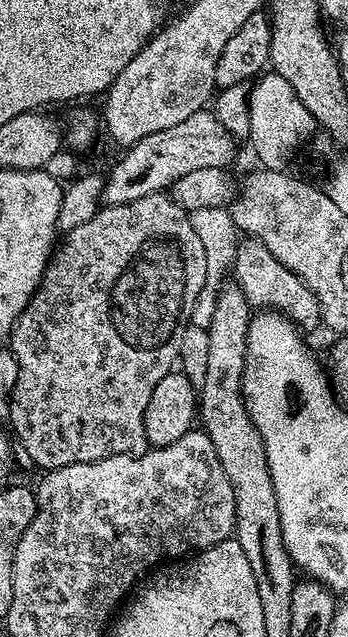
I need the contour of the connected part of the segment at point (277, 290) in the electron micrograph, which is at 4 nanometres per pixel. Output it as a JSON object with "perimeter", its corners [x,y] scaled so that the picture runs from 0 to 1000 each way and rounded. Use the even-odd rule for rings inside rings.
{"perimeter":[[[718,372],[701,374],[684,383],[670,414],[672,443],[710,468],[721,485],[776,485],[825,496],[839,507],[879,516],[911,507],[911,477],[905,465],[885,451],[842,430],[819,416],[807,416],[773,391]],[[701,380],[701,381],[698,381]]]}

